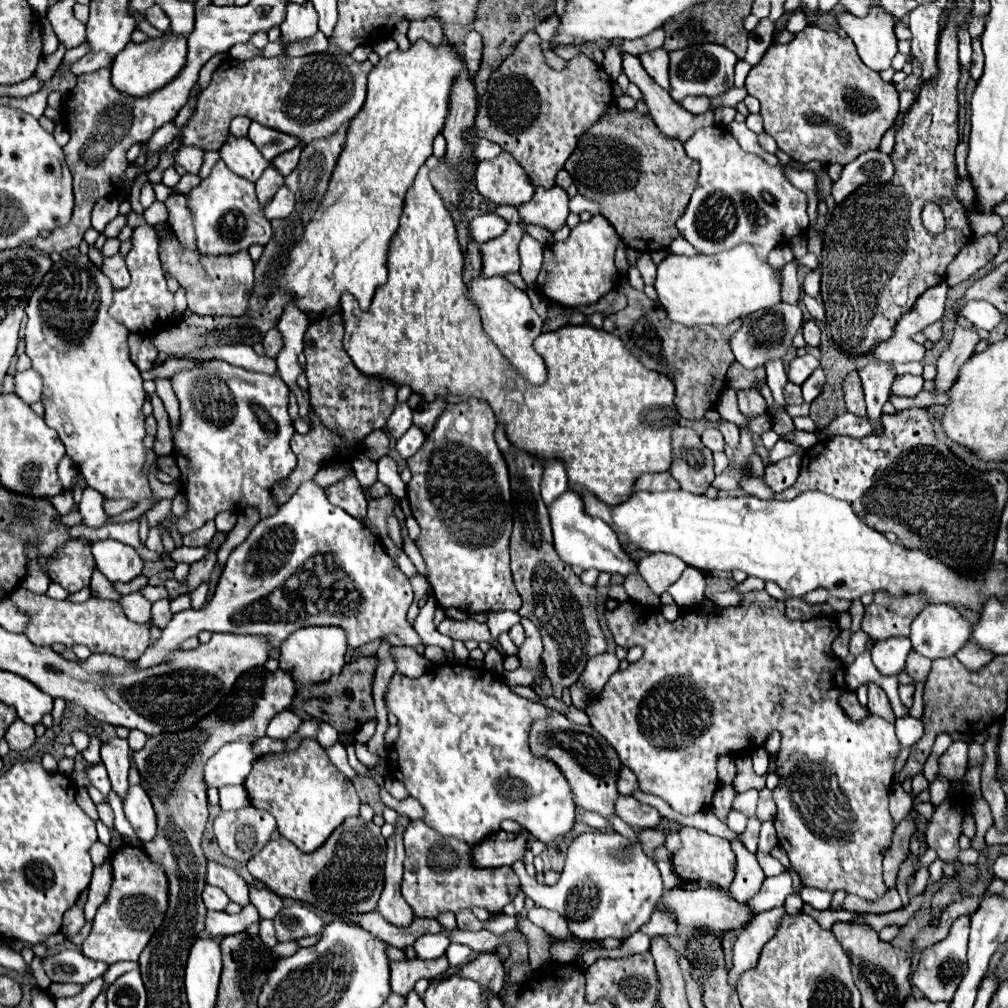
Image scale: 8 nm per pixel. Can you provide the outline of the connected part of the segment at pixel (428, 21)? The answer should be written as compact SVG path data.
M425 18L425 20L411 20L409 24L409 32L407 32L409 42L415 42L419 38L431 42L431 44L441 44L443 40L443 28L439 20L433 18Z

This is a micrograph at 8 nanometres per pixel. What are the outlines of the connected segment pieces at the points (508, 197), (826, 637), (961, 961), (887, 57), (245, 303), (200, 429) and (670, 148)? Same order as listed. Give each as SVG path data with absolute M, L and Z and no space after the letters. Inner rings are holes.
M501 152L501 156L493 160L477 162L475 186L479 194L497 206L521 206L529 202L535 192L525 168L521 168L521 164L509 152Z
M749 592L741 596L741 604L733 606L733 608L719 608L719 616L707 618L705 614L697 612L697 610L683 610L681 616L675 622L667 622L663 618L661 612L657 612L655 608L645 608L633 600L623 602L617 606L617 610L607 612L607 624L611 628L611 634L615 638L615 642L619 646L631 648L631 646L643 646L643 658L633 662L627 670L623 672L615 672L609 682L605 684L601 698L597 700L597 704L591 704L587 708L587 716L591 718L591 724L597 732L601 732L601 736L617 750L621 762L631 768L639 780L639 786L643 792L655 794L659 798L663 798L675 812L687 816L687 814L695 814L701 812L705 808L711 806L713 794L717 790L717 768L715 768L715 758L719 754L737 754L737 752L745 752L747 744L749 748L753 746L761 746L771 730L779 730L781 732L781 750L779 750L779 758L777 758L777 776L783 778L783 785L778 785L773 791L773 798L777 802L777 816L775 816L775 828L777 828L777 838L779 838L779 846L787 852L791 866L799 872L801 882L825 892L837 892L837 890L845 890L849 894L861 896L865 900L879 900L885 892L887 886L883 882L883 874L881 874L881 862L885 852L891 846L891 836L893 836L893 818L889 812L889 788L893 784L893 776L895 776L895 760L897 754L901 750L901 744L895 736L895 726L887 720L881 720L877 716L867 716L859 722L853 722L843 708L839 706L839 696L847 690L845 684L845 668L843 662L835 656L831 656L831 642L839 636L839 626L835 622L835 618L831 620L829 616L823 618L813 618L813 620L789 620L785 616L785 604L783 600L775 600L771 598L767 592Z
M957 918L945 940L923 950L921 962L911 978L911 984L917 986L931 1002L951 1002L951 998L957 990L957 984L961 982L961 976L965 974L967 938L969 938L969 918Z
M873 6L865 18L851 16L849 12L837 14L839 26L857 44L859 58L875 72L891 68L891 60L897 54L897 38L893 32L895 18L881 6Z
M169 238L159 246L163 270L173 274L187 290L189 308L195 314L211 316L243 316L249 310L249 296L253 294L253 260L247 250L233 256L201 256L197 250L185 250L177 244L177 238Z
M207 360L199 368L175 374L171 382L181 402L181 422L177 434L173 436L173 452L181 470L181 486L189 500L189 514L179 522L181 532L189 534L201 528L207 520L213 520L219 512L239 514L241 508L247 506L257 508L261 518L273 516L277 512L277 502L271 490L277 482L285 480L297 464L297 458L289 448L289 440L295 430L287 412L287 384L277 374L249 372L225 360ZM207 390L211 392L211 398L215 398L215 402L219 400L217 410L213 404L203 402Z
M615 104L585 132L575 152L565 162L579 194L601 204L601 214L617 230L625 246L639 252L663 250L679 236L675 220L689 204L697 184L699 164L691 160L683 144L659 132L653 120L639 112L621 112Z

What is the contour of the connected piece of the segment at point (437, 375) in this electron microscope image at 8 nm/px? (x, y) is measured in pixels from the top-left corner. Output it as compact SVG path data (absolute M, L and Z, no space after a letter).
M421 166L419 168L419 174L413 182L413 186L409 188L407 192L407 198L405 198L405 210L403 210L403 216L401 216L401 228L397 230L395 238L391 240L391 248L389 248L389 258L387 258L387 268L389 268L389 278L385 282L385 286L377 288L375 296L373 296L373 302L371 302L371 308L369 310L361 310L357 300L351 296L351 294L341 294L341 310L343 310L343 320L345 320L345 350L347 354L351 356L353 364L357 364L357 368L367 374L367 376L383 376L391 382L395 382L397 386L401 384L407 384L411 386L413 392L419 392L425 400L433 400L435 396L445 396L447 402L461 402L461 400L467 400L467 398L483 398L489 402L489 406L493 408L495 412L495 418L497 422L503 422L505 424L505 432L507 432L507 438L517 444L517 448L523 448L527 452L535 452L539 458L547 460L551 456L557 456L557 458L563 458L565 460L565 466L567 466L567 476L569 476L569 486L583 486L587 488L589 492L593 492L601 502L605 502L607 506L617 506L625 500L631 498L633 494L633 486L635 486L635 480L645 474L645 472L667 472L671 468L671 444L673 444L673 438L671 438L671 432L673 428L679 424L679 412L673 408L673 398L675 398L675 392L673 392L673 382L667 378L667 376L661 376L659 372L653 372L653 370L647 370L627 348L625 344L621 342L619 336L615 334L609 334L605 330L597 330L589 324L583 324L583 326L563 326L555 332L545 332L545 334L539 334L539 338L535 340L535 350L543 356L545 364L547 364L547 382L541 384L541 386L531 386L529 382L525 380L519 380L519 378L507 378L507 360L501 356L501 352L497 350L497 346L489 340L489 336L483 332L481 328L481 318L479 318L479 312L477 312L477 306L473 304L473 300L467 296L467 286L463 282L463 254L461 254L461 246L459 246L459 240L457 240L457 232L455 232L455 224L453 224L453 218L451 218L451 212L445 208L439 192L433 188L431 180L429 180L429 168L427 166Z

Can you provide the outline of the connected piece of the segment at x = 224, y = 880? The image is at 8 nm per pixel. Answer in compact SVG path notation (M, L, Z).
M209 860L207 862L207 884L221 888L233 902L239 902L241 906L249 904L249 884L231 866L223 866L223 864Z

